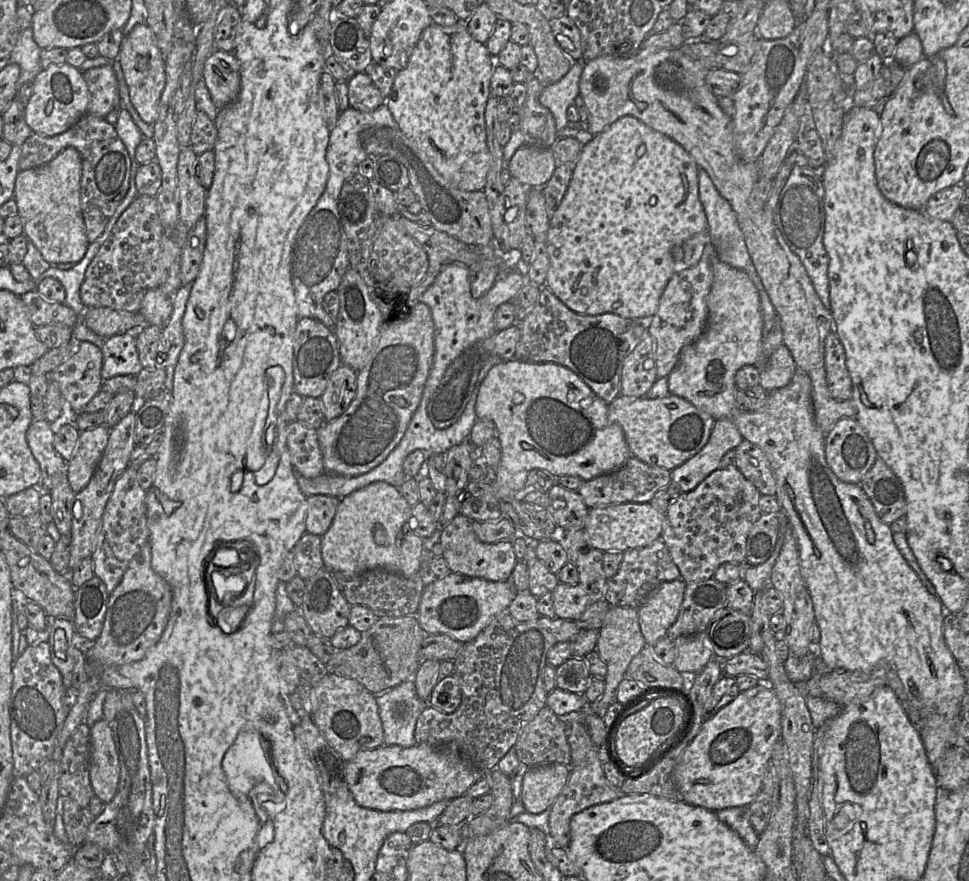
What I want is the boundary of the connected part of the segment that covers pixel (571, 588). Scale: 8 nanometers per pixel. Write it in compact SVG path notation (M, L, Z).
M559 582L551 592L556 617L576 621L590 603L582 587Z

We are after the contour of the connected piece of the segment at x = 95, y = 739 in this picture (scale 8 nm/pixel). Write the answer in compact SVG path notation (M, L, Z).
M102 719L90 728L90 782L94 795L104 804L115 796L120 765L112 730Z

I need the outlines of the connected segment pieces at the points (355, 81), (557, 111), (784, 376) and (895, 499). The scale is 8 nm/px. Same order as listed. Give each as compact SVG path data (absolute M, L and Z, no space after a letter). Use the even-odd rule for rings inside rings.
M355 73L347 81L350 107L361 112L372 112L386 103L379 89L367 73Z
M575 62L562 79L546 85L540 94L539 101L553 114L557 131L564 129L569 123L567 109L574 104L579 95L579 82L583 68L582 62Z
M781 344L760 368L760 385L767 392L785 387L791 382L796 369L790 351Z
M879 457L859 483L874 506L877 516L887 525L906 513L903 485Z

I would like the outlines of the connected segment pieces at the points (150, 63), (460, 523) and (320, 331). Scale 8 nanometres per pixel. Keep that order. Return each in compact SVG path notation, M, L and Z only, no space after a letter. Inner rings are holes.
M139 24L124 35L115 60L120 62L133 108L145 123L153 125L159 115L159 102L166 83L166 73L165 60L151 28L147 24Z
M462 514L455 516L449 524L442 527L439 543L442 557L446 560L452 573L467 577L477 577L492 582L509 580L517 563L511 540L484 543L479 540L472 528L473 520Z
M299 319L293 342L294 392L303 397L320 398L332 373L341 363L338 341L334 332L316 319Z

